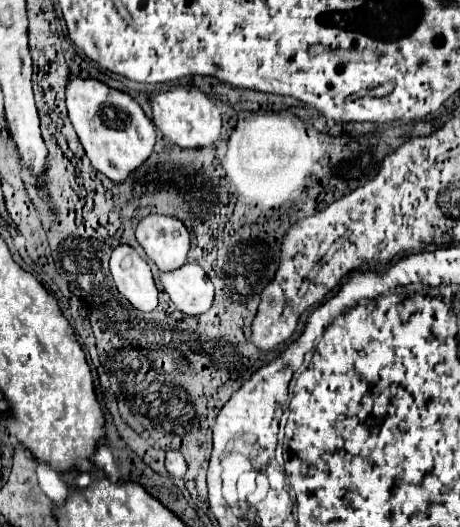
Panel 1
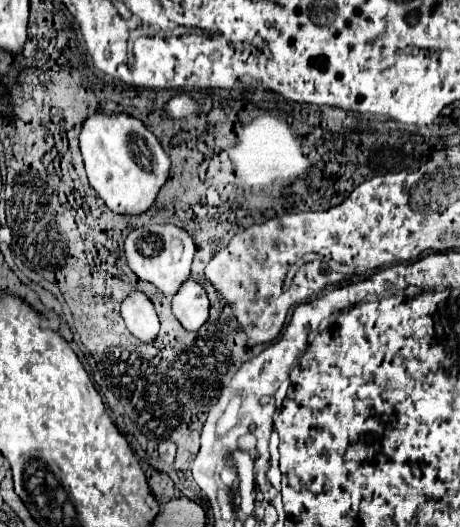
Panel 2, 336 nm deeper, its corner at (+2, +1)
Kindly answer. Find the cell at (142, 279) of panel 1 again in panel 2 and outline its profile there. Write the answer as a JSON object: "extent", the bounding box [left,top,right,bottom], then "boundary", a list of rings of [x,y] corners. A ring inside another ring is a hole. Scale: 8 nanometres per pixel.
{"extent":[122,290,160,342],"boundary":[[[134,290],[122,302],[122,318],[128,330],[142,342],[152,342],[160,330],[160,320],[146,292]]]}

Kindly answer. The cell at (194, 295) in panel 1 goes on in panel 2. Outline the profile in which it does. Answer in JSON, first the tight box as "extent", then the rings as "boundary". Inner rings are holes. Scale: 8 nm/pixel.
{"extent":[172,278,208,330],"boundary":[[[192,278],[172,296],[172,312],[186,330],[198,330],[208,320],[208,306],[206,290]]]}

